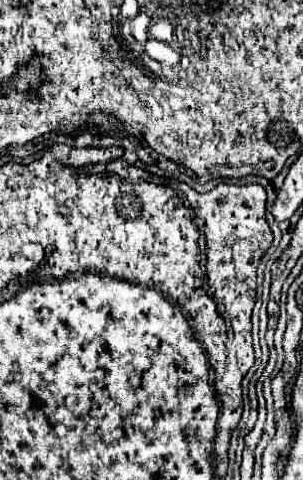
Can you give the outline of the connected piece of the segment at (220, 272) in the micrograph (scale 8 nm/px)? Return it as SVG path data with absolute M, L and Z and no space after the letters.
M181 183L190 208L205 221L207 241L207 281L217 301L237 301L241 297L255 299L255 271L269 249L273 235L265 221L265 189L261 185L217 185L209 193L197 193Z

